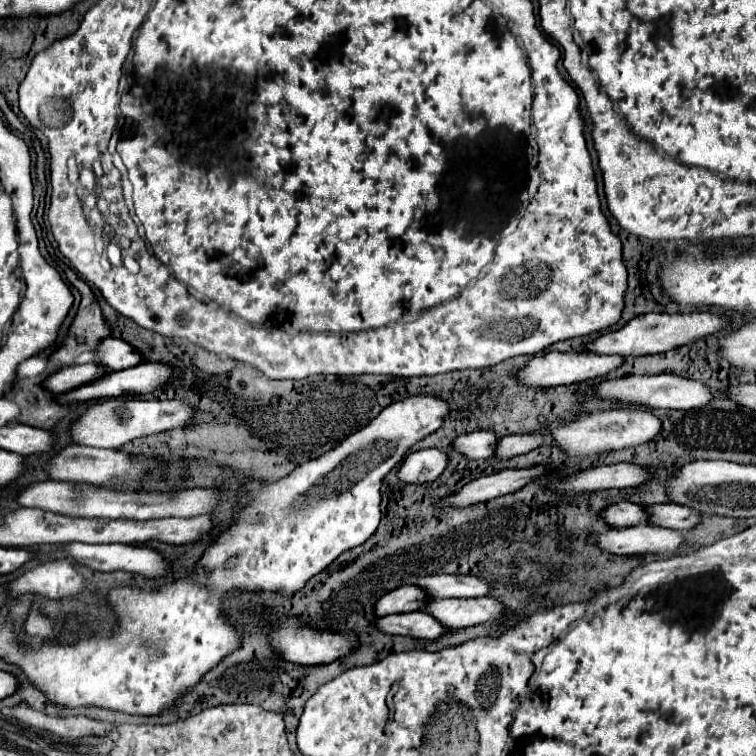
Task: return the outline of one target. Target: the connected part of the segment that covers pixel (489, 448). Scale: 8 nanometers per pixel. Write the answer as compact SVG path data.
M473 431L453 439L453 449L465 459L489 459L493 457L493 447L497 445L497 435L491 431Z

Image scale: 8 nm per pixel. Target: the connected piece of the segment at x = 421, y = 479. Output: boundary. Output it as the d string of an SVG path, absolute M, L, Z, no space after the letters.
M423 449L409 453L397 469L403 483L429 483L435 481L447 467L447 455L441 449Z

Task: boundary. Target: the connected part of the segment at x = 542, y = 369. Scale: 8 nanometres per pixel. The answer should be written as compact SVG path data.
M549 351L545 355L535 355L525 367L521 367L515 373L515 379L525 383L527 387L537 387L537 389L549 389L557 385L573 385L573 383L583 383L587 379L603 377L609 371L617 369L623 363L623 357L617 355L593 355L593 353L559 353L559 351Z

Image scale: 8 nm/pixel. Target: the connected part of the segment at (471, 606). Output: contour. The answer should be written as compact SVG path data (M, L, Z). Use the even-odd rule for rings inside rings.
M473 597L473 599L433 599L427 601L421 609L435 617L447 629L465 629L485 621L499 619L505 611L505 605L497 603L491 597Z

